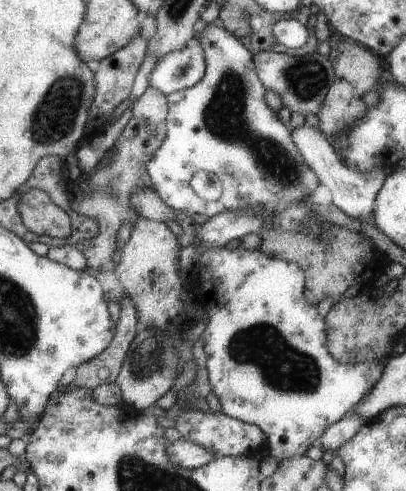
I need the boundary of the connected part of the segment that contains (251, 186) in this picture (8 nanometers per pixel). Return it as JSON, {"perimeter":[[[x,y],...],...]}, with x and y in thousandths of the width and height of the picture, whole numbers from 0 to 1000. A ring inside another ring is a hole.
{"perimeter":[[[525,43],[490,53],[488,65],[473,84],[500,98],[510,141],[473,177],[406,196],[414,216],[409,279],[357,340],[377,389],[411,422],[458,434],[488,454],[603,418],[631,420],[633,434],[667,438],[672,430],[702,426],[707,411],[727,418],[741,405],[756,405],[788,373],[776,350],[741,324],[719,275],[707,267],[707,253],[695,251],[653,210],[655,181],[631,153],[621,110],[569,63],[530,53]],[[485,356],[510,356],[517,369],[534,373],[534,405],[515,407],[515,397],[495,397]]]}

